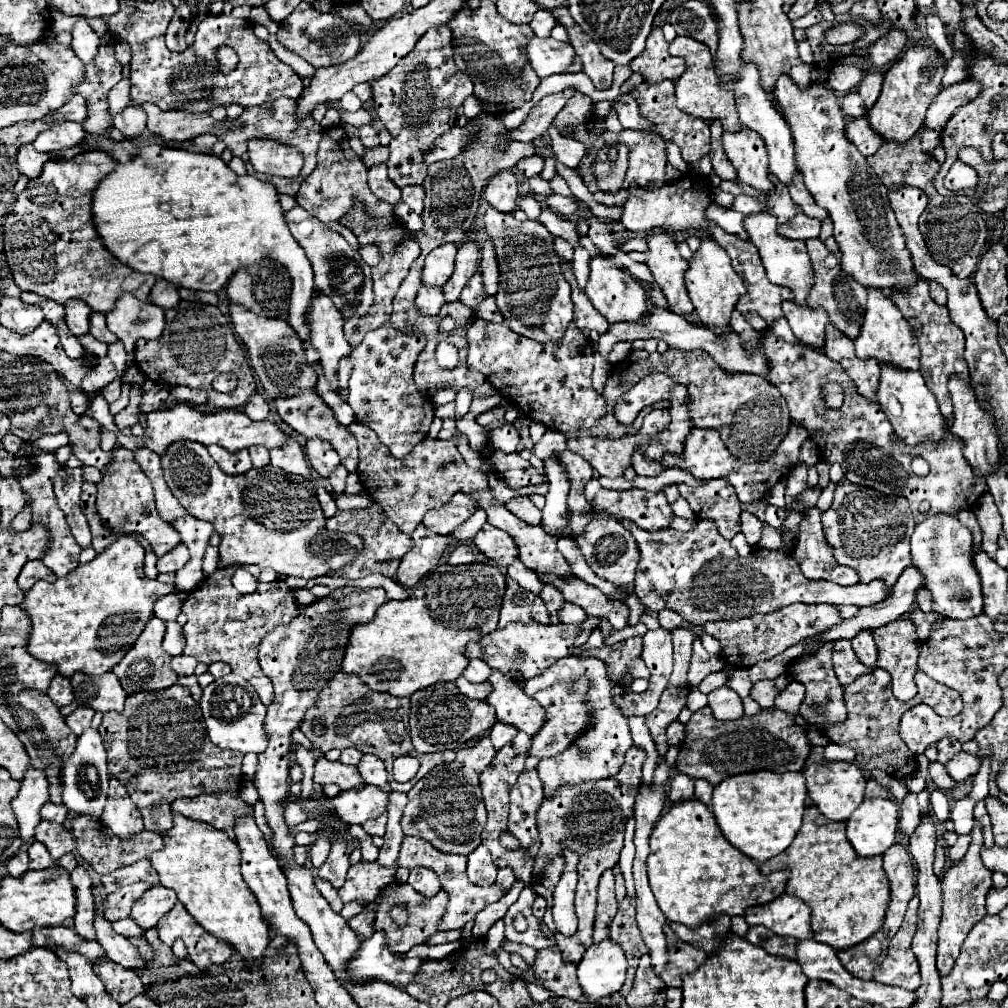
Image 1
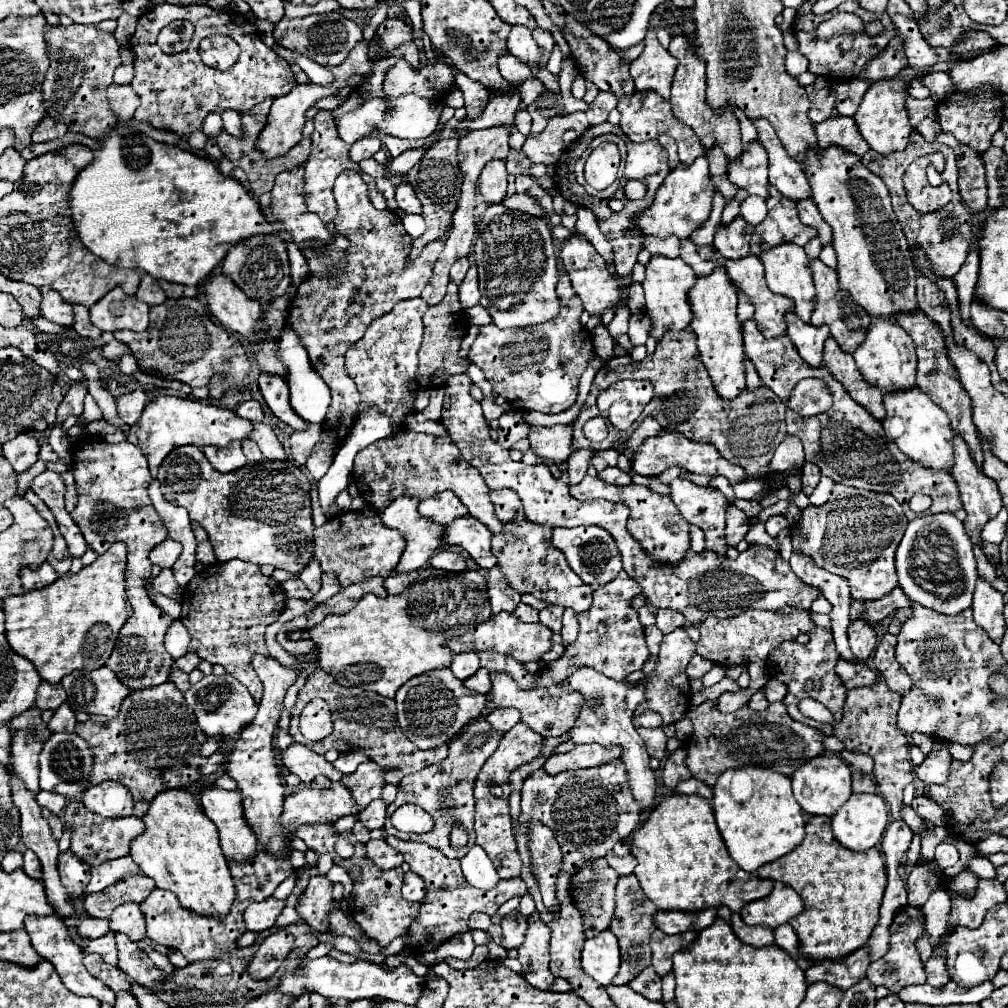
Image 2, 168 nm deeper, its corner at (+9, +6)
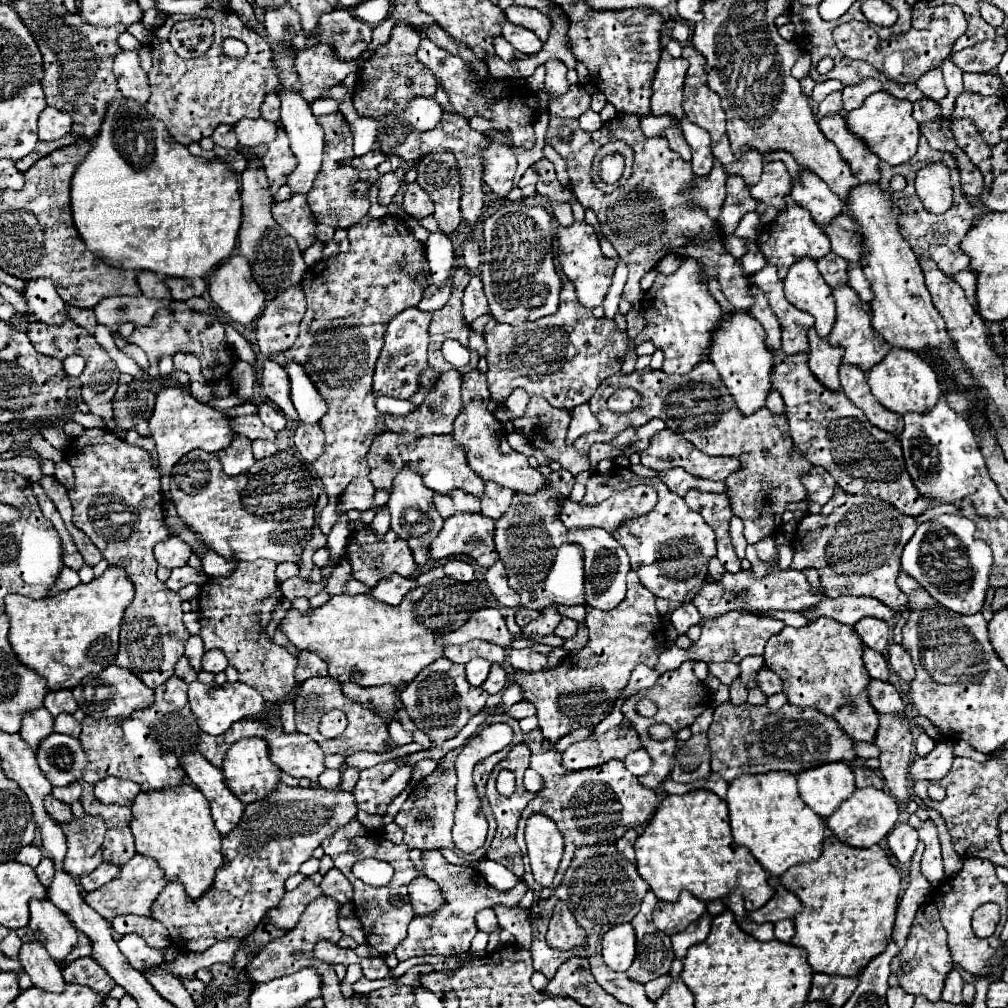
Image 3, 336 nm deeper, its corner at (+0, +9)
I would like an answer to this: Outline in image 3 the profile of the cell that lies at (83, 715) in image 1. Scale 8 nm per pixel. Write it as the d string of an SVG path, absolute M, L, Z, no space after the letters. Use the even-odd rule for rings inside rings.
M59 714L55 718L55 732L69 734L69 736L79 736L81 734L81 724L73 718L73 714Z

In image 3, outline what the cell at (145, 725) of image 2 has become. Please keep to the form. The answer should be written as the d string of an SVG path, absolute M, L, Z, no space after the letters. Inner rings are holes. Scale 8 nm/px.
M171 676L165 684L155 688L155 702L149 708L135 710L129 718L107 718L93 720L87 716L81 730L81 746L87 750L89 764L83 780L97 784L105 776L117 776L137 782L141 788L175 788L183 784L185 770L181 766L181 756L197 752L197 740L201 730L187 702L187 684Z

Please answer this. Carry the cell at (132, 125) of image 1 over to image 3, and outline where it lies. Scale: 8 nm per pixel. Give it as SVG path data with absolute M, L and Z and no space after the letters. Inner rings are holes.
M123 52L113 62L113 74L119 82L119 90L125 98L135 100L137 104L145 106L149 100L149 82L147 74L139 66L137 52Z

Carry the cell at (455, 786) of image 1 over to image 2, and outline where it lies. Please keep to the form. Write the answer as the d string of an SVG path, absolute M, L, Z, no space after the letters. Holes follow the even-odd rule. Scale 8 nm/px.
M480 719L480 721L474 721L470 725L478 725L478 733L490 733L490 741L486 745L482 745L480 749L474 749L474 751L466 751L466 747L454 747L454 741L450 745L450 751L448 751L448 757L436 765L428 765L424 767L422 771L418 773L410 773L402 779L402 783L398 785L398 797L392 805L388 805L388 815L392 815L400 805L406 805L406 803L414 803L414 805L420 805L424 811L428 811L436 823L434 831L426 833L426 835L412 835L412 833L400 833L398 829L394 829L392 825L384 825L384 831L386 835L392 835L396 839L410 839L410 841L422 841L438 851L442 851L446 857L450 859L462 859L466 855L466 851L450 851L450 841L448 841L448 835L450 835L450 827L454 823L460 823L466 827L466 831L470 833L470 841L468 845L474 845L474 781L476 781L476 775L478 771L482 769L484 761L494 753L494 749L498 747L500 739L502 739L502 733L494 733L494 729L490 729L490 723L486 719Z

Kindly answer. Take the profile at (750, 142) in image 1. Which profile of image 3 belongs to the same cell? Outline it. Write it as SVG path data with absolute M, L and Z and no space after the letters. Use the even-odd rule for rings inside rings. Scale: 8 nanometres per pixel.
M781 160L765 162L761 180L753 186L749 186L749 192L755 200L761 200L769 206L775 206L779 210L785 210L785 196L791 192L791 176Z

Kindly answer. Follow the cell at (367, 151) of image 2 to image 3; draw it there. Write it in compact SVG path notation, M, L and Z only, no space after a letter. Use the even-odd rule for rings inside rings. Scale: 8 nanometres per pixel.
M375 148L375 150L369 150L367 154L363 154L363 156L357 156L355 160L353 160L353 166L355 168L377 168L381 162L385 160L385 154L379 150L379 148Z

